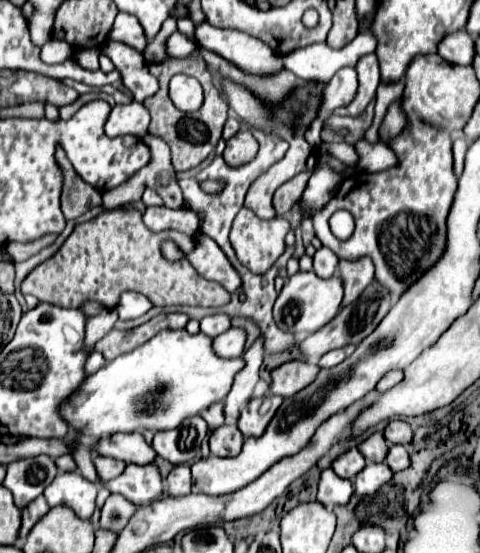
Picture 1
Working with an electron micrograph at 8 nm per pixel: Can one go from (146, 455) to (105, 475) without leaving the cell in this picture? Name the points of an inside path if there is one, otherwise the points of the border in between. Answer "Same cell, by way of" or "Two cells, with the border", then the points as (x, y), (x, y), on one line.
Two cells, with the border (93, 454), (100, 454), (101, 456), (116, 458), (117, 460), (122, 460), (127, 464)

